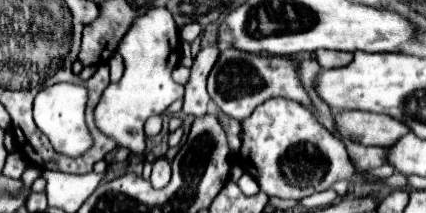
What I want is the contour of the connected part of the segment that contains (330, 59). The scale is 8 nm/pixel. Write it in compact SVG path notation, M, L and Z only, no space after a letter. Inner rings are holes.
M316 50L316 56L322 68L342 68L342 66L348 66L354 58L354 54L332 52L332 50Z

